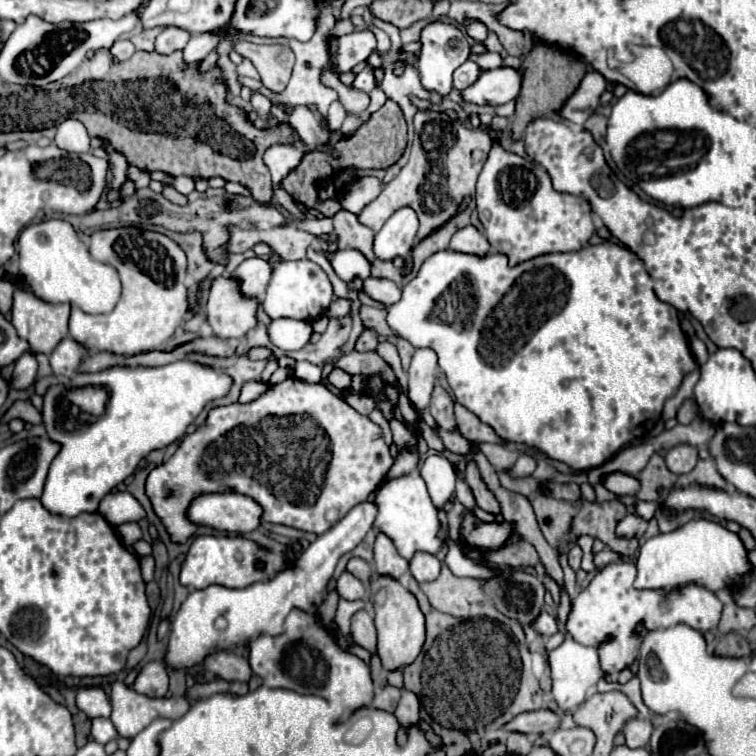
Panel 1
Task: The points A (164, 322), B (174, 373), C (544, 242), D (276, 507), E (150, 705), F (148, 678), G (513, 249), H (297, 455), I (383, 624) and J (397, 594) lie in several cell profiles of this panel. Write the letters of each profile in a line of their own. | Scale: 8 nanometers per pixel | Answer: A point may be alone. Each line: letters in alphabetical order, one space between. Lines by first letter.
A
B
C G
D H
E
F
I J

